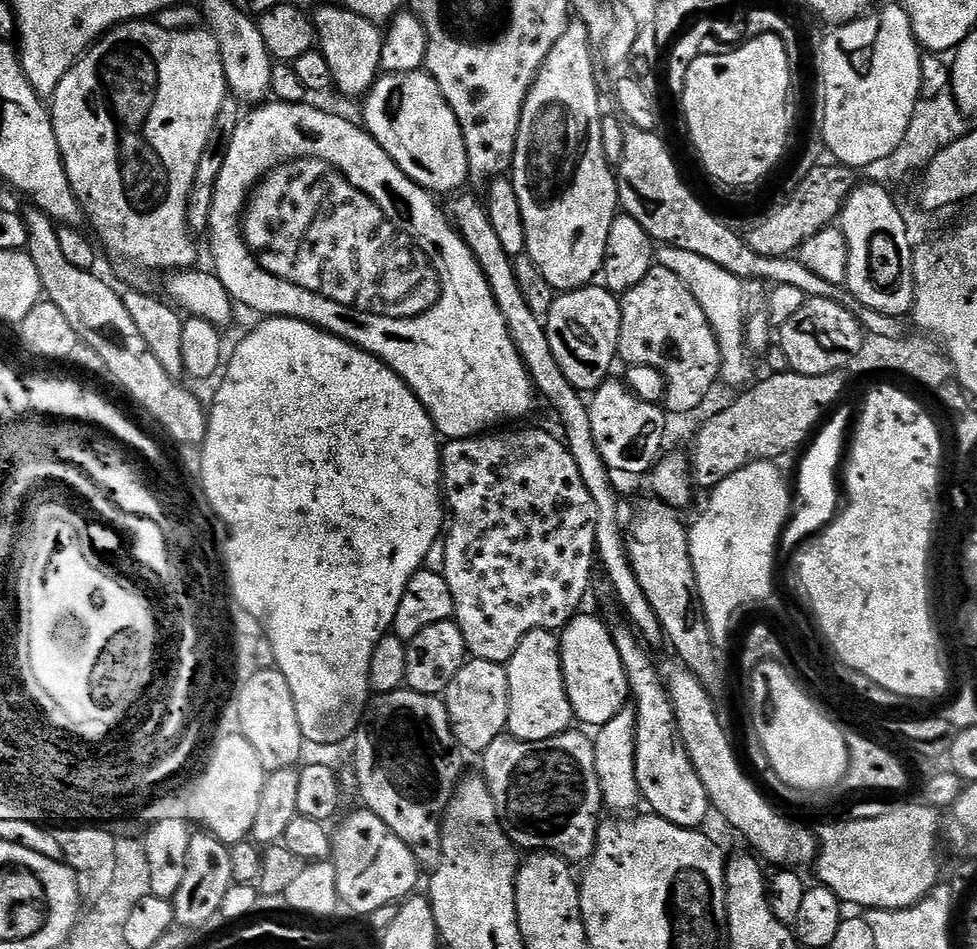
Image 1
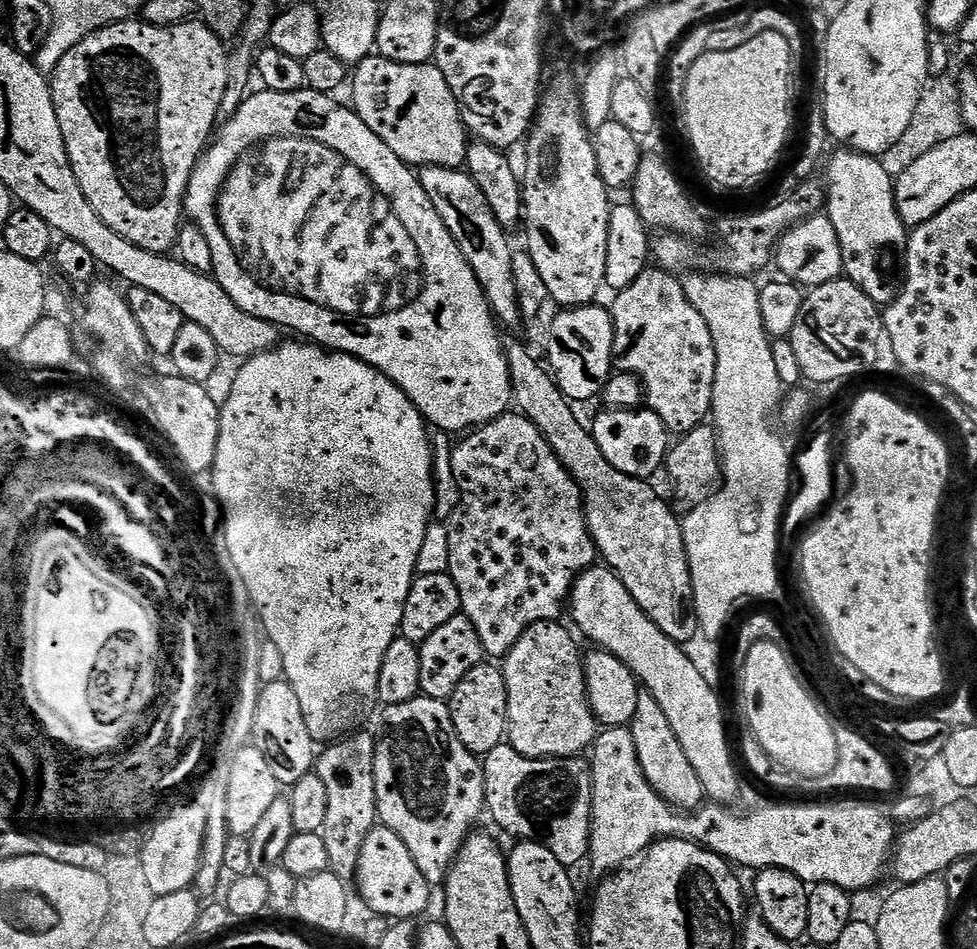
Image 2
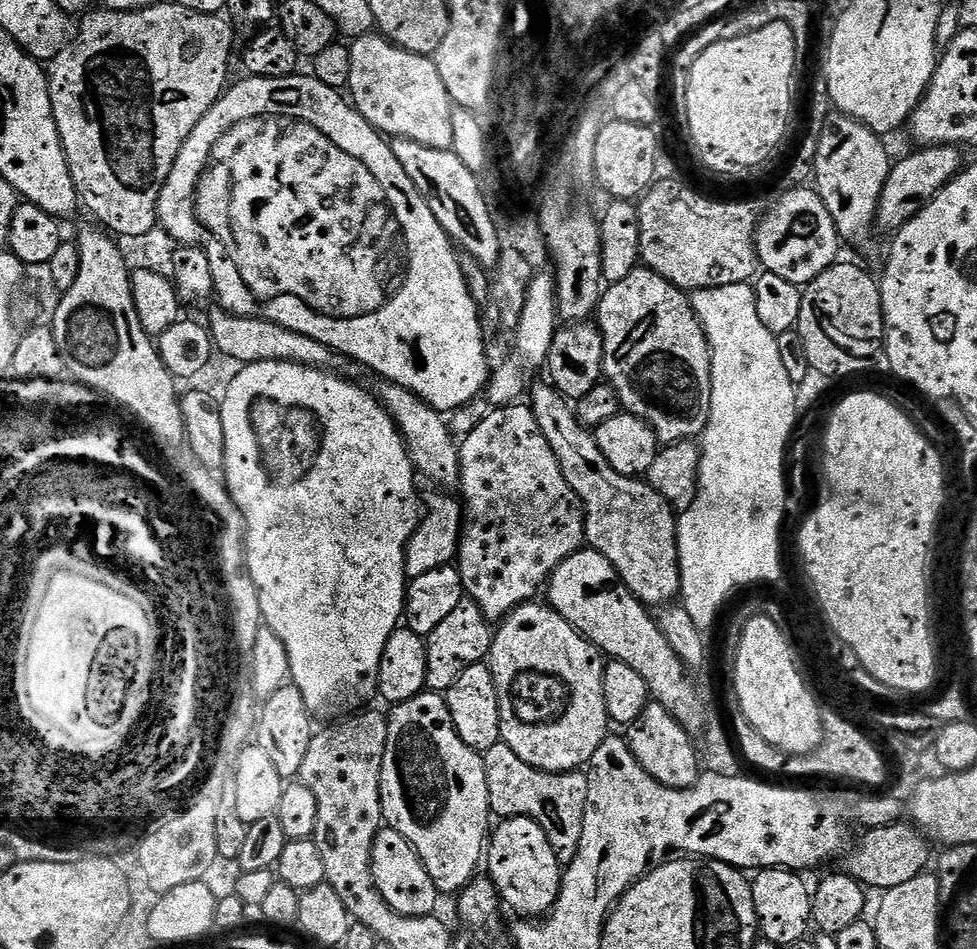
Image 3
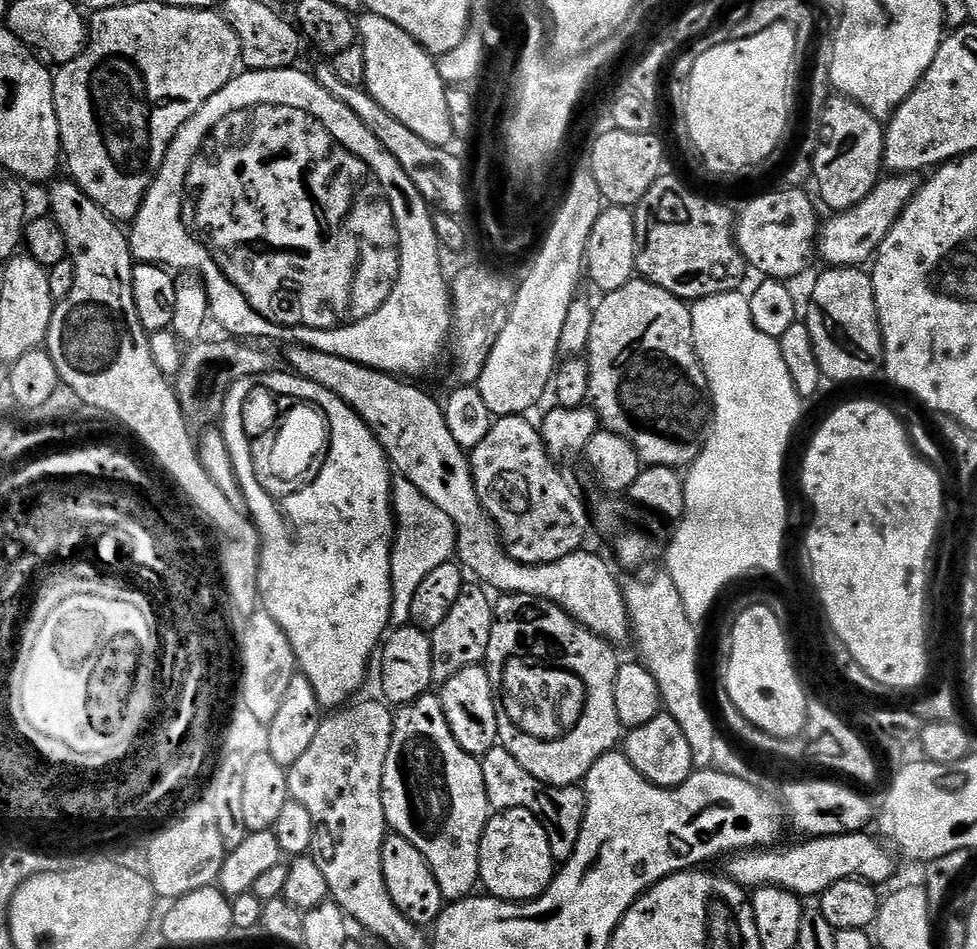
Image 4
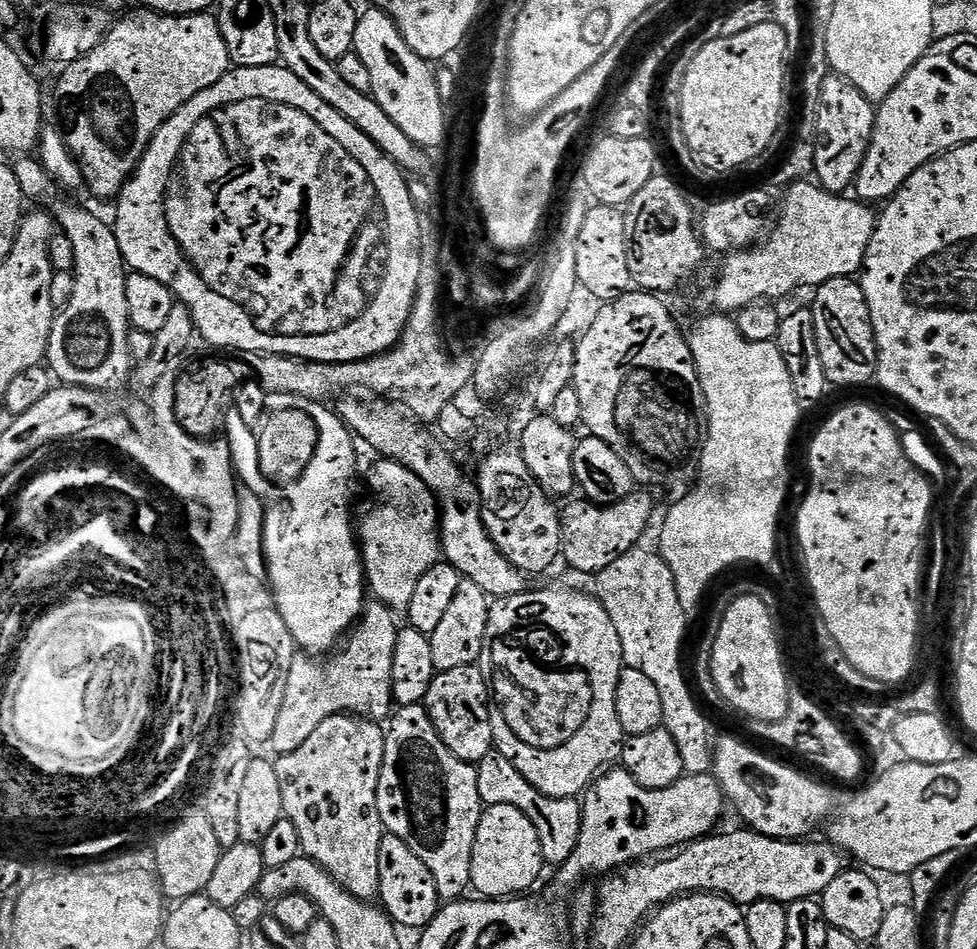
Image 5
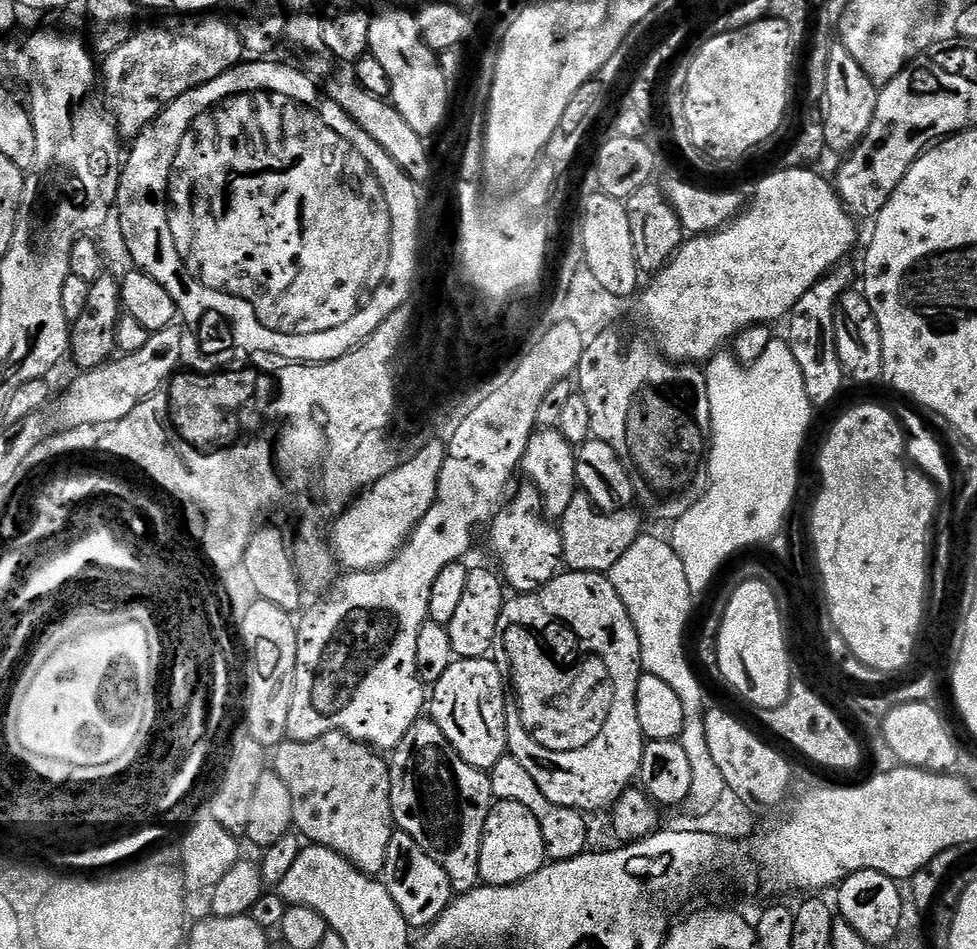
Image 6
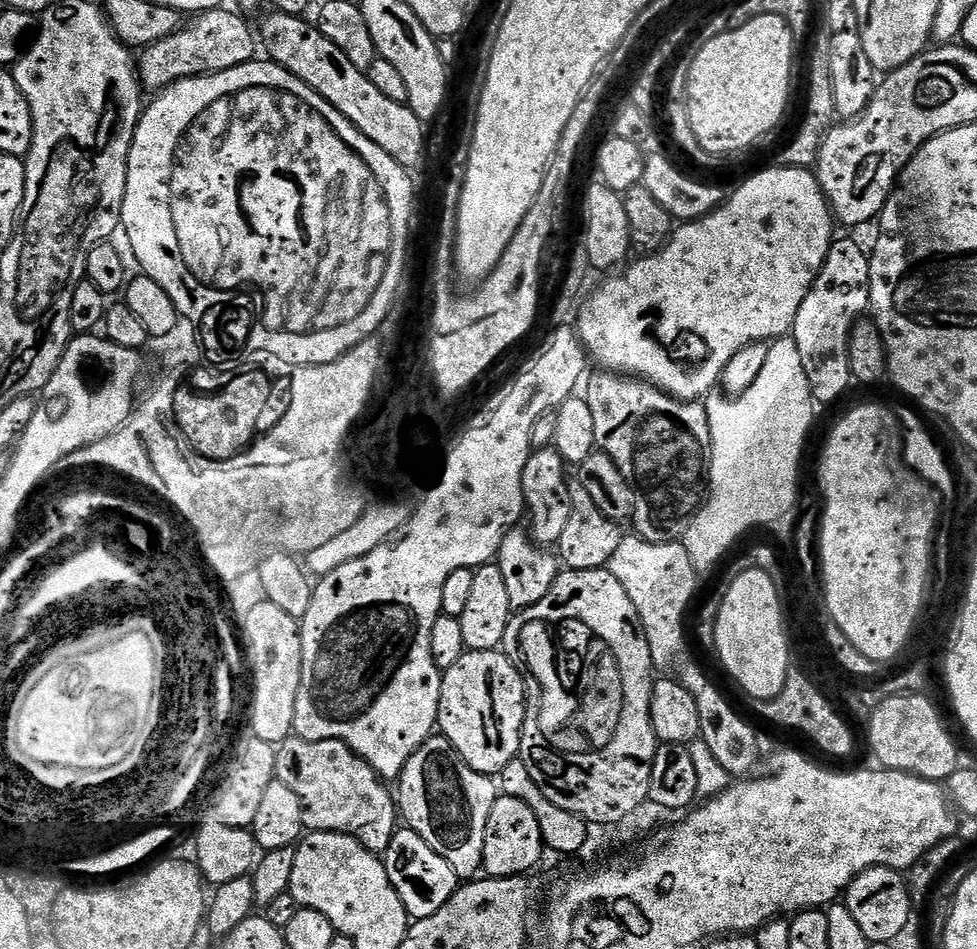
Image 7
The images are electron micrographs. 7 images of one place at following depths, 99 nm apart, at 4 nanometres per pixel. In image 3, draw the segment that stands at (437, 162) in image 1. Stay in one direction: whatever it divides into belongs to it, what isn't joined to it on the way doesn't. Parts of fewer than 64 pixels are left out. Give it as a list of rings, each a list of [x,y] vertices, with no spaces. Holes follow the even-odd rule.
[[[379,34],[355,37],[350,47],[352,53],[347,91],[352,92],[351,103],[356,111],[362,114],[362,118],[366,118],[366,122],[370,122],[370,126],[385,137],[409,139],[410,142],[421,143],[422,146],[433,147],[434,150],[451,149],[454,142],[450,116],[453,102],[438,74],[435,59],[402,50],[397,44],[391,44],[386,37]]]

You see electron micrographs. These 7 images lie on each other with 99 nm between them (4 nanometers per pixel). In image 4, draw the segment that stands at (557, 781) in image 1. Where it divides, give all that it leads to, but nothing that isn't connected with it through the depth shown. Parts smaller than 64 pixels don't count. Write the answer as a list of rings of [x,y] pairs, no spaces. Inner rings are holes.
[[[499,746],[492,748],[480,760],[482,778],[486,782],[486,798],[488,807],[493,813],[505,812],[511,808],[525,808],[544,823],[546,834],[550,838],[550,854],[562,866],[574,854],[578,846],[578,834],[584,821],[583,787],[555,788],[553,784],[534,778],[510,754]]]

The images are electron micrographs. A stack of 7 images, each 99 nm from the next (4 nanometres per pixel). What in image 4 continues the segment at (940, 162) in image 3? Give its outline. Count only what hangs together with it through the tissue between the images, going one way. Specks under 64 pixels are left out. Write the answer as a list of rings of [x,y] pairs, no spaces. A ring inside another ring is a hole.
[[[912,174],[885,175],[852,208],[844,212],[829,215],[829,220],[823,221],[818,237],[818,256],[825,265],[834,268],[854,268],[864,266],[880,251],[880,244],[890,234],[894,222],[903,214],[906,205],[911,202],[912,195],[916,193],[918,180]]]

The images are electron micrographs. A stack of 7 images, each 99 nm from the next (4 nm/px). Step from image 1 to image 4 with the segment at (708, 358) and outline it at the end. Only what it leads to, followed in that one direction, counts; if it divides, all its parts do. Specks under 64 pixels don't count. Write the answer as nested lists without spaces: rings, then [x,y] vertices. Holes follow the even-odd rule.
[[[643,278],[632,279],[626,286],[622,286],[618,290],[607,293],[601,300],[604,301],[602,301],[600,305],[597,303],[594,308],[594,326],[590,326],[590,342],[588,343],[588,351],[586,353],[588,369],[590,370],[590,390],[588,394],[591,407],[595,408],[600,416],[601,425],[603,425],[607,431],[618,434],[622,438],[626,438],[636,447],[637,452],[640,454],[640,459],[645,465],[655,466],[661,464],[667,468],[674,468],[677,470],[691,465],[692,461],[700,455],[702,437],[705,435],[706,425],[710,420],[708,379],[702,370],[700,359],[696,356],[696,348],[692,345],[691,307],[674,294],[662,290],[656,284],[652,284],[649,280]]]

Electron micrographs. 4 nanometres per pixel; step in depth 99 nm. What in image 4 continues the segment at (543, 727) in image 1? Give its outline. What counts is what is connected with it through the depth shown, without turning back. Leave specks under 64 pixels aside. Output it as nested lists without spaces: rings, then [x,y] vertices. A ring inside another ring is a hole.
[[[504,594],[499,599],[494,604],[486,657],[488,677],[496,694],[499,747],[514,754],[518,766],[542,782],[553,784],[555,788],[579,785],[588,775],[590,766],[613,751],[622,740],[618,706],[614,706],[614,682],[622,663],[621,657],[616,657],[617,649],[603,636],[585,628],[552,600],[523,594]],[[570,672],[578,674],[582,700],[586,700],[588,710],[578,726],[580,732],[564,742],[564,756],[554,756],[554,746],[558,744],[544,736],[538,740],[530,736],[530,732],[534,732],[534,724],[540,722],[542,716],[548,716],[552,704],[556,704],[556,692],[566,692]]]

